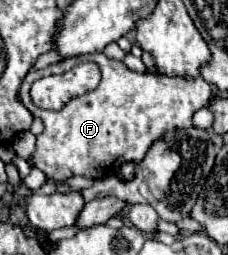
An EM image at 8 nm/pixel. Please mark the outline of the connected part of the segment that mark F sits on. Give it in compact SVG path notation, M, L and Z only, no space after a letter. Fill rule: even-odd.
M104 53L72 57L46 69L30 71L22 81L22 103L44 121L44 131L36 137L32 163L50 181L62 181L72 175L104 179L116 175L128 161L142 161L146 149L168 129L186 129L192 125L192 115L206 107L212 87L200 77L166 77L156 73L130 71L122 61L108 59ZM82 61L94 61L100 67L102 79L94 91L70 99L58 111L44 111L30 99L30 85L46 75L66 73Z

